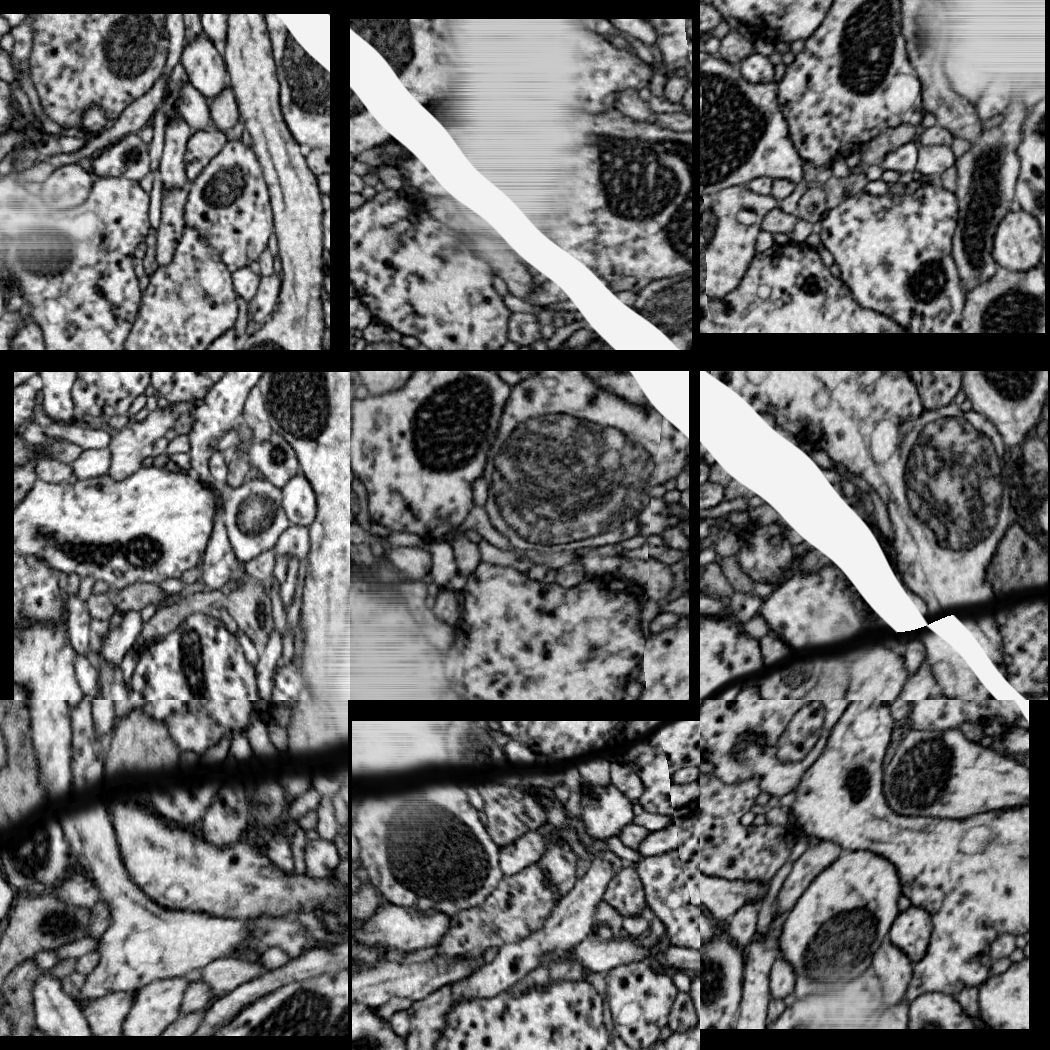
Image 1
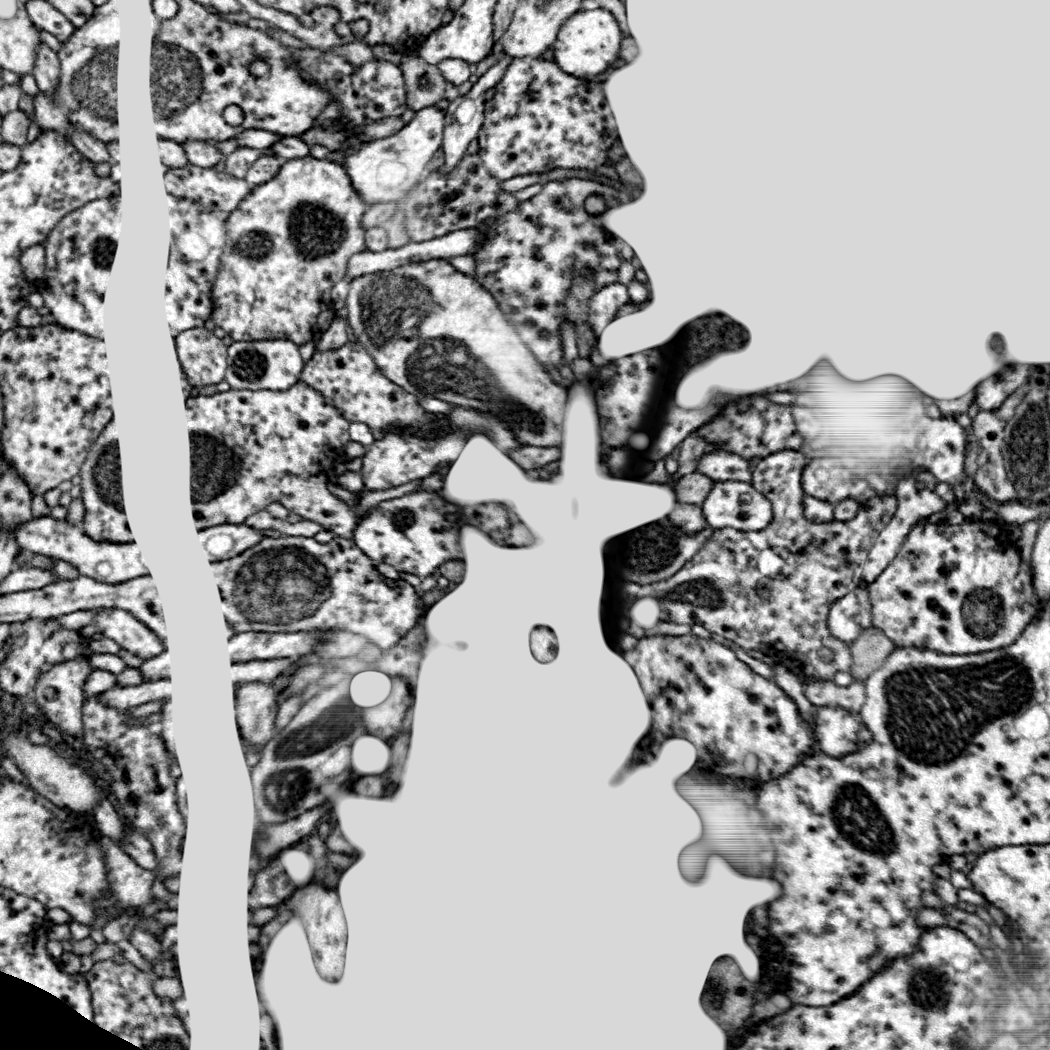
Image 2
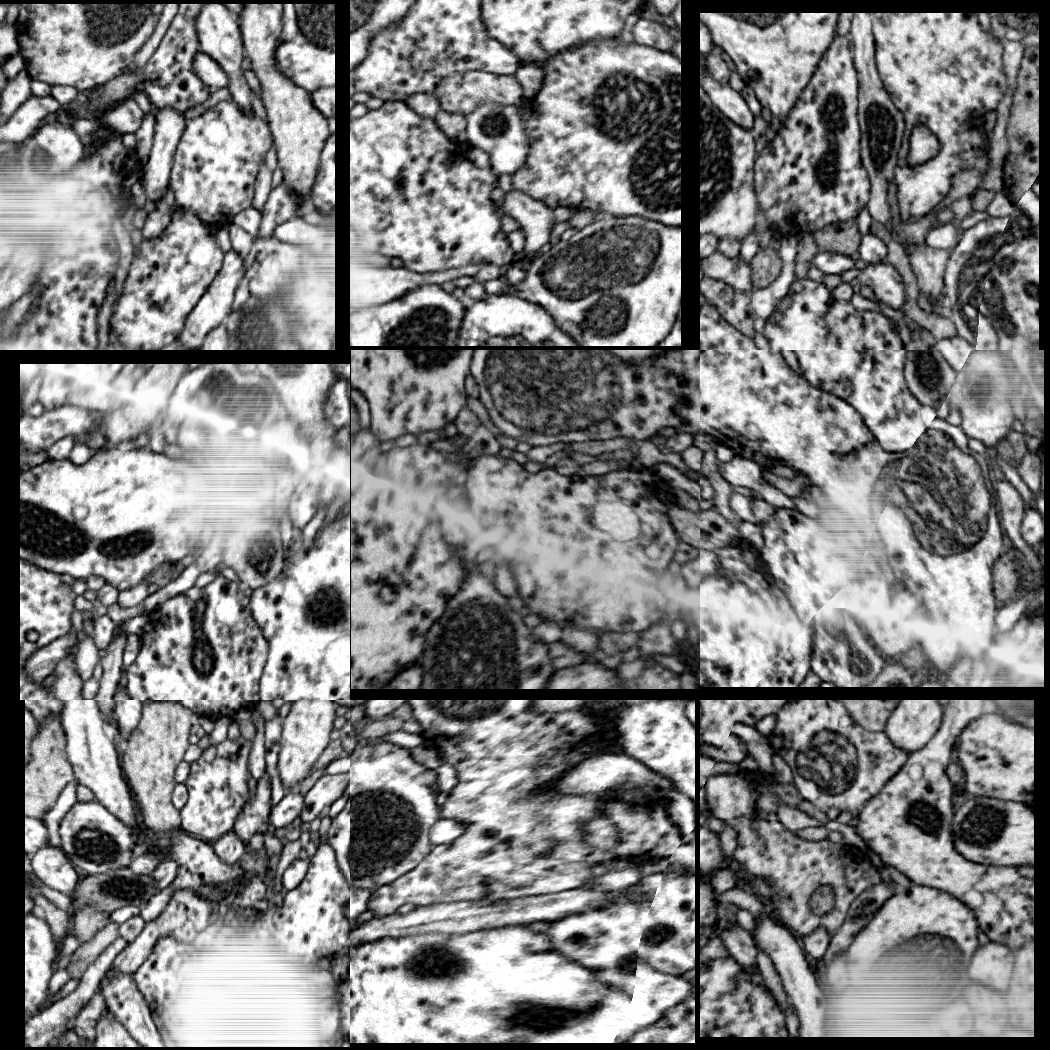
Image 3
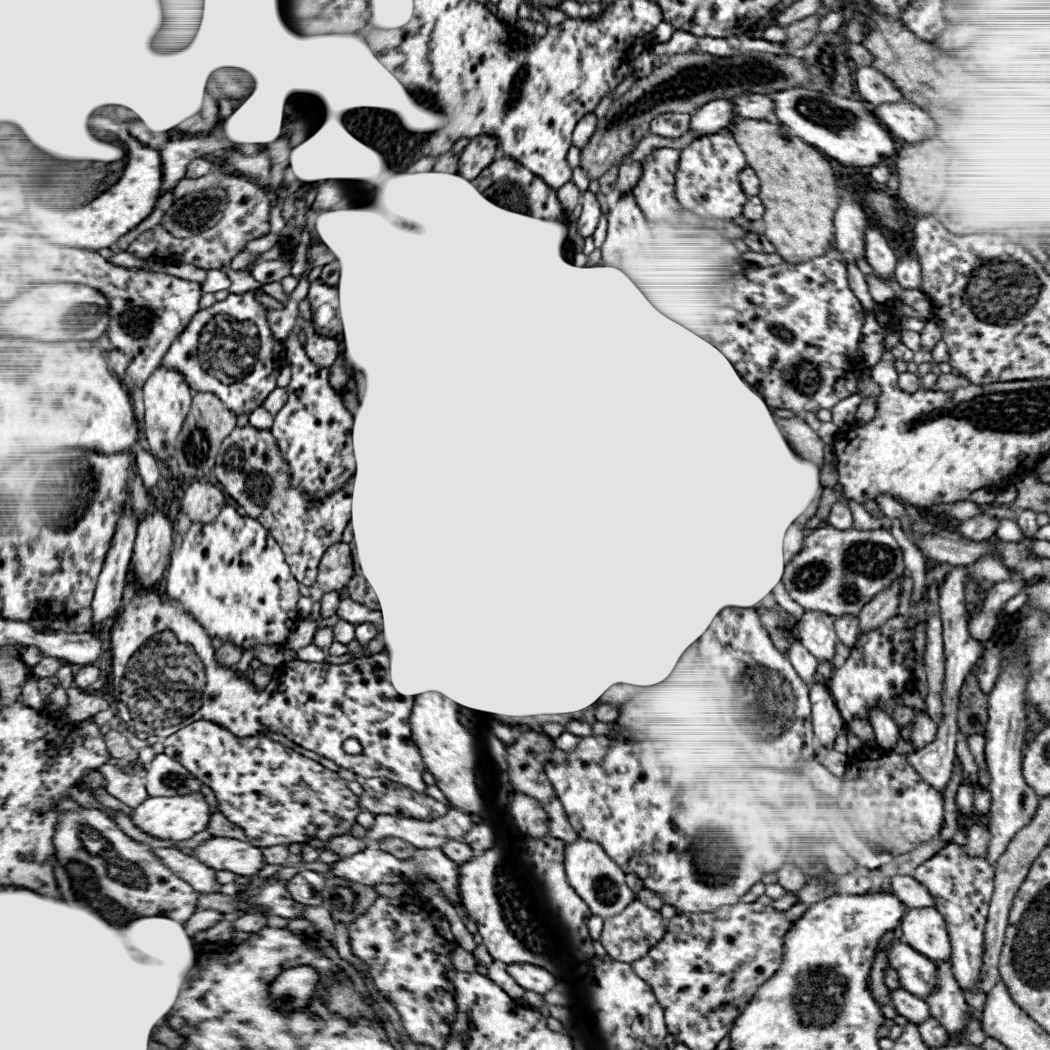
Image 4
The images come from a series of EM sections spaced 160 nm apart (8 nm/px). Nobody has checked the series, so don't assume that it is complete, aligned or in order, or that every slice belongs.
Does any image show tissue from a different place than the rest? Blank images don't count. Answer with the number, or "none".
none

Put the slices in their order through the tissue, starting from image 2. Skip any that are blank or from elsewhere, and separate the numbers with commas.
2, 4, 3, 1

